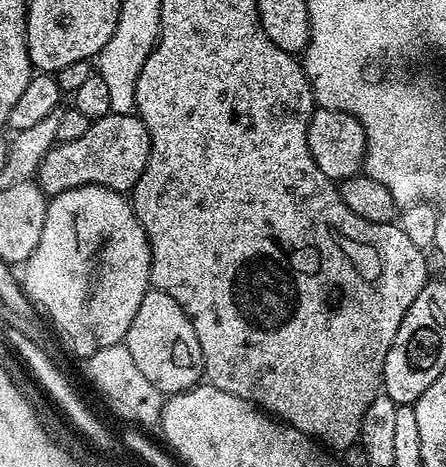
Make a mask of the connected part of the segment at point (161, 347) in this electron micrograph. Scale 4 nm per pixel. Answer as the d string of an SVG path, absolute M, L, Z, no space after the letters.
M150 289L144 294L138 313L134 313L134 321L130 321L126 344L139 372L165 396L191 391L204 379L202 349L194 325L186 317L182 305L166 293Z

